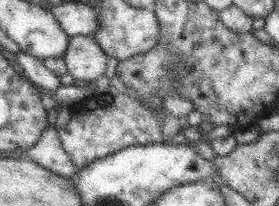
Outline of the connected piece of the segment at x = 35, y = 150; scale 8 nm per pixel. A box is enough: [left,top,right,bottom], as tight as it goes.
[24,127,79,179]

